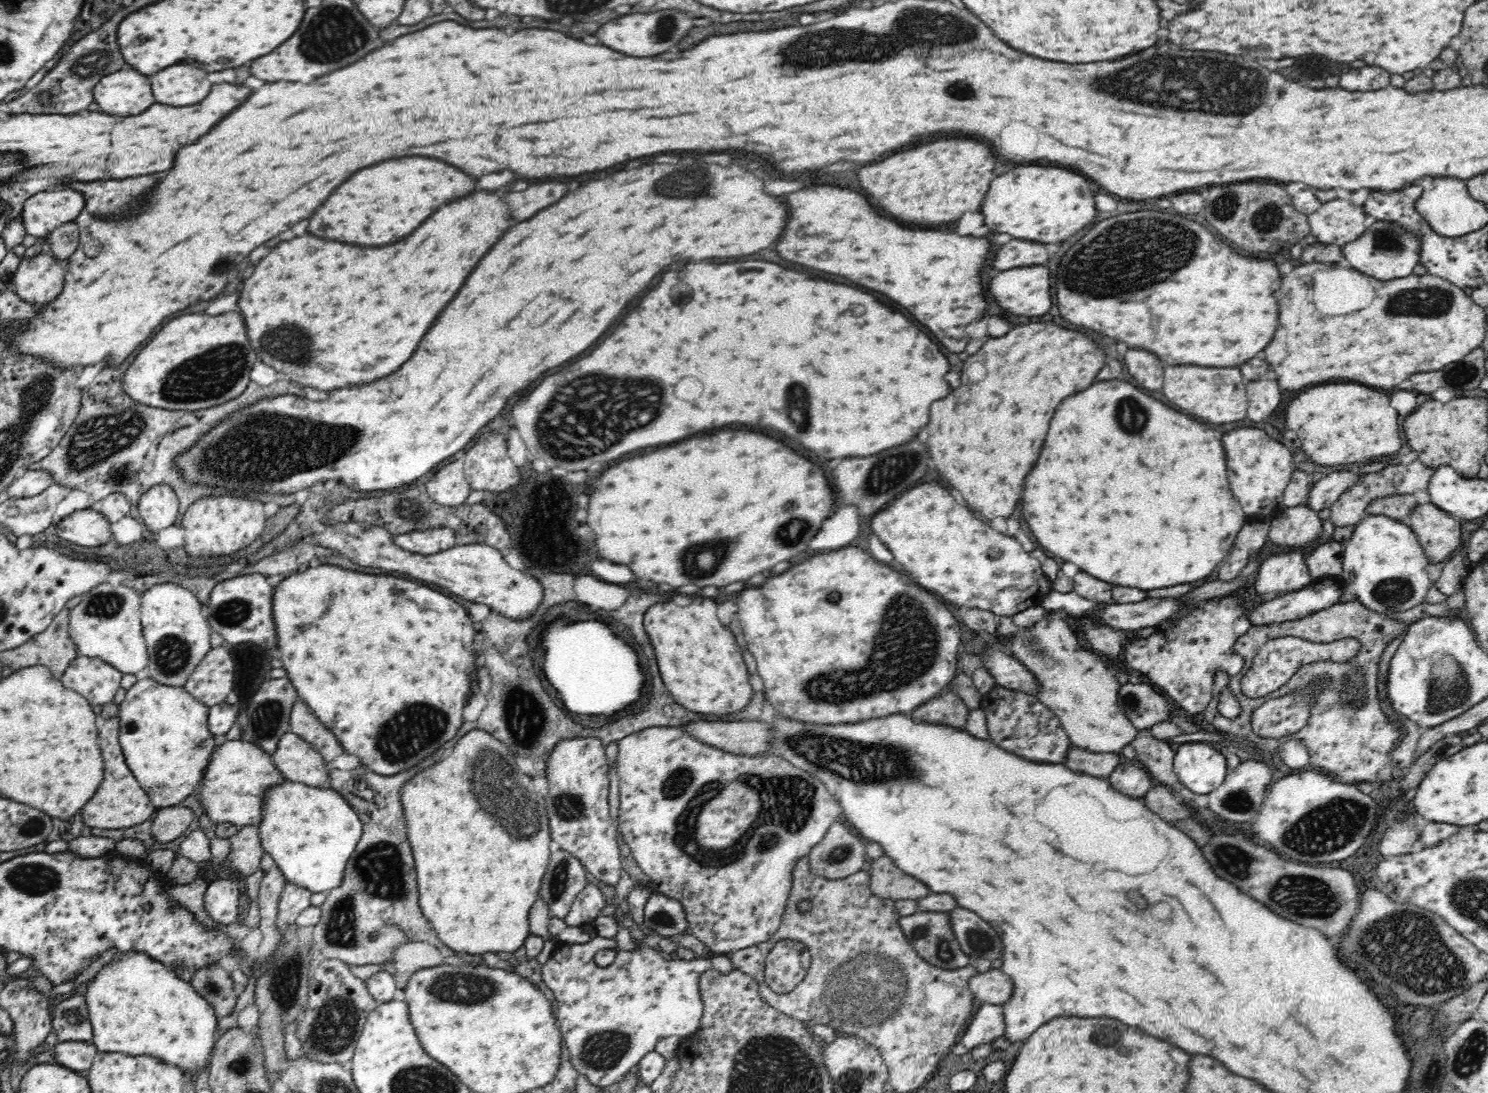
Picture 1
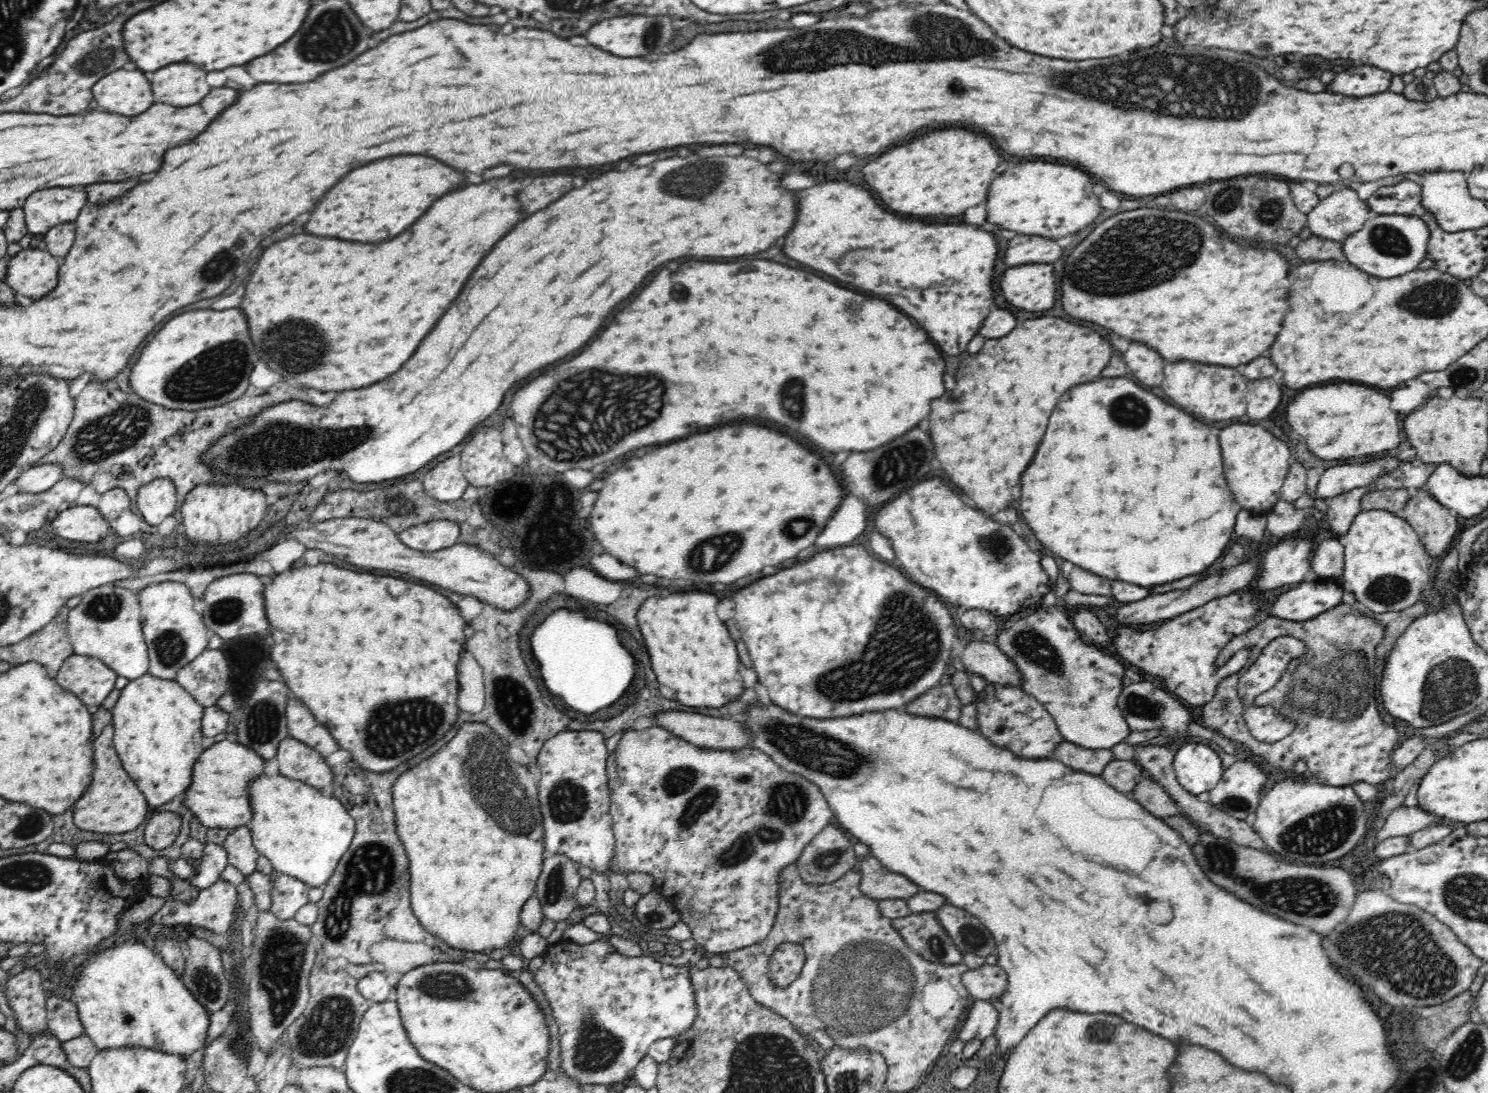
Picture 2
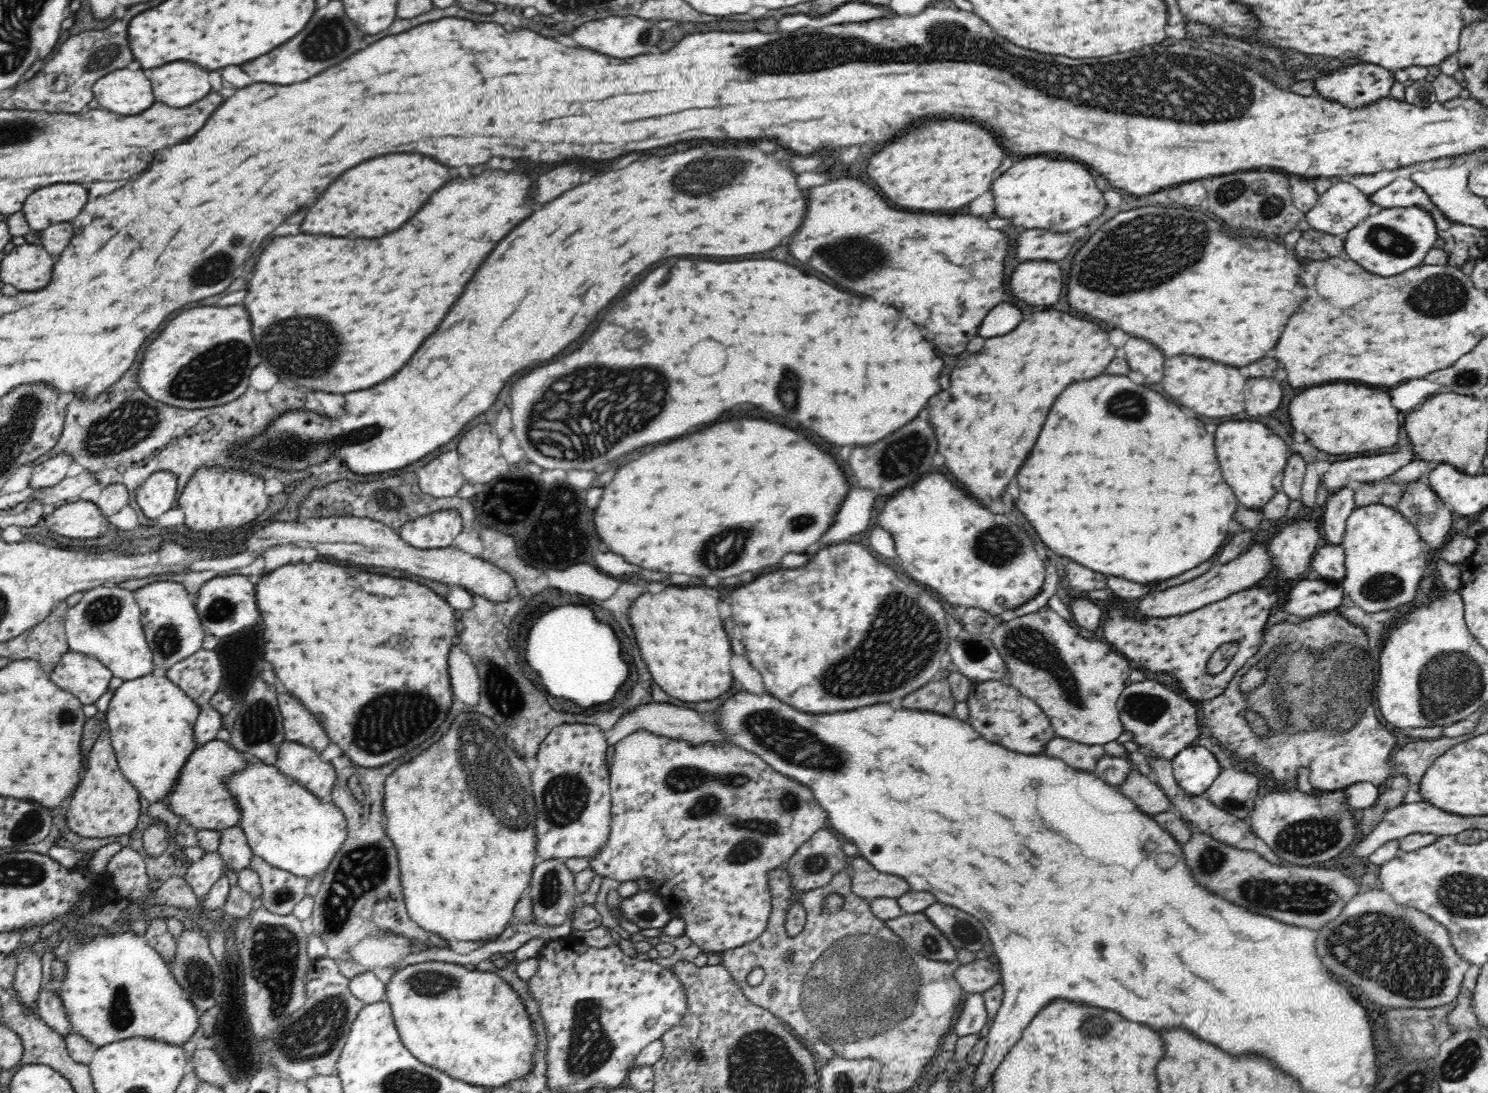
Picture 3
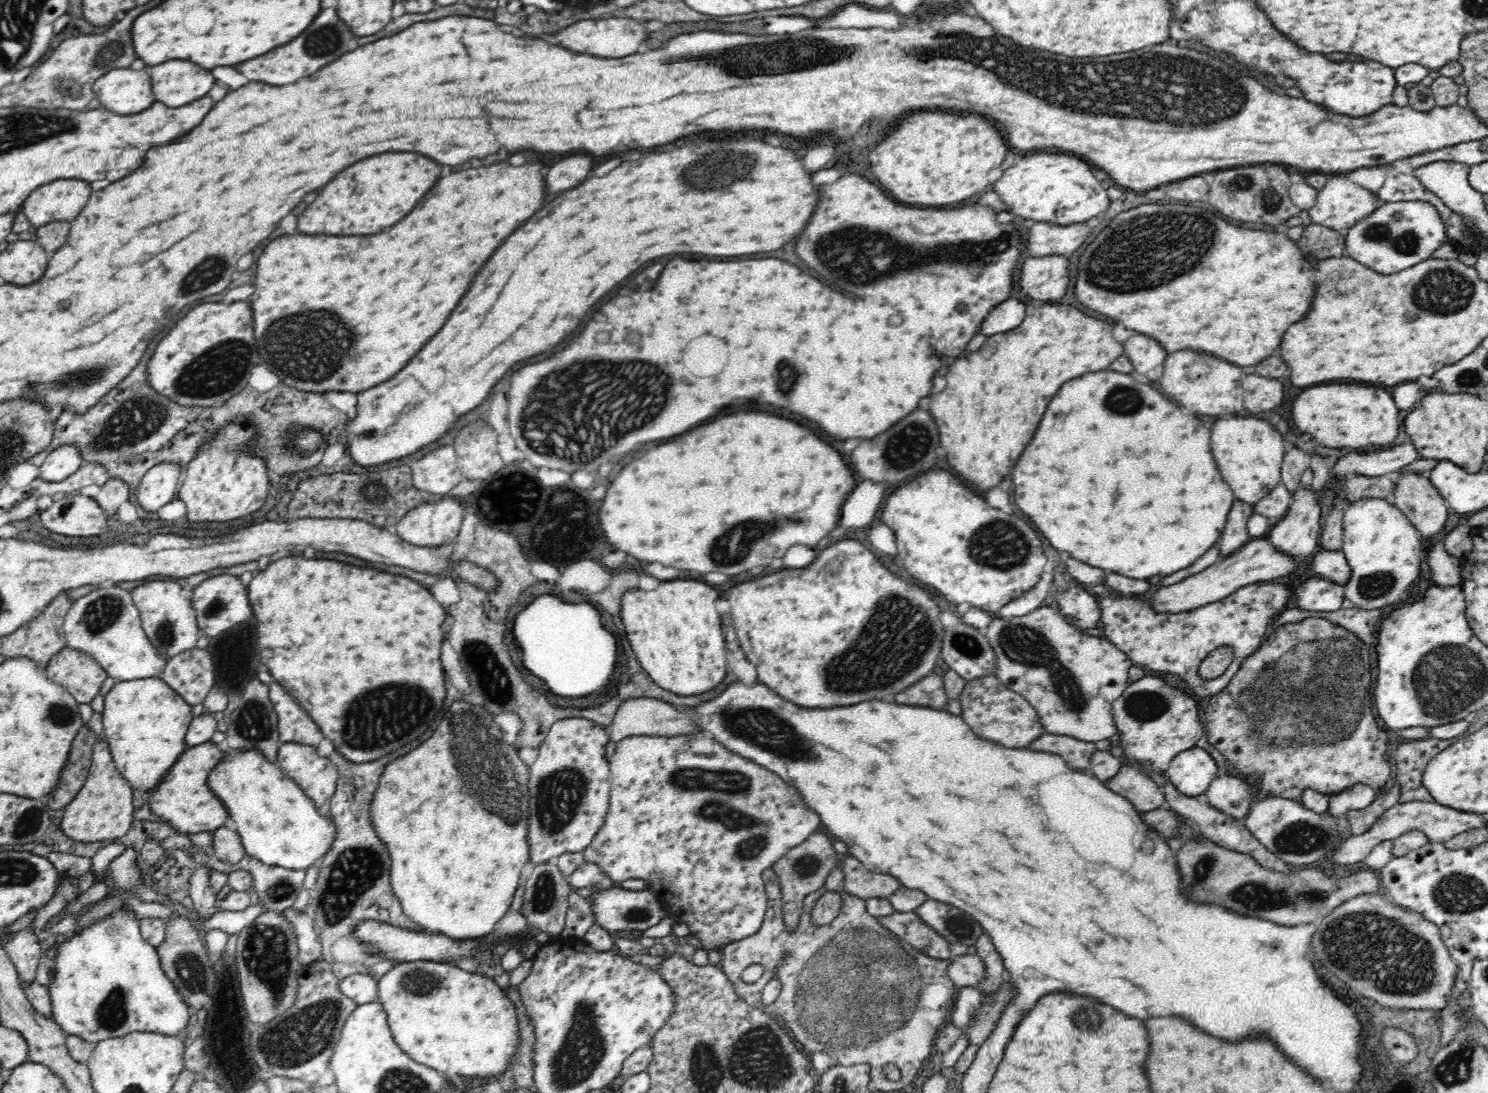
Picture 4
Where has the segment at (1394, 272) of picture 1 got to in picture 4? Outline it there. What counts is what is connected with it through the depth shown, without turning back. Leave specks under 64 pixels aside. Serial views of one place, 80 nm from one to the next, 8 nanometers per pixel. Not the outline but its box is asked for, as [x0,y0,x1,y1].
[1345,201,1448,274]

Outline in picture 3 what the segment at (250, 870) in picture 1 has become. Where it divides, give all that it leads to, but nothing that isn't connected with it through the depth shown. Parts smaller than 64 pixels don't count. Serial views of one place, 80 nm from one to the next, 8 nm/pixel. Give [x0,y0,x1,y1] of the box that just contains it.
[217,825,254,870]

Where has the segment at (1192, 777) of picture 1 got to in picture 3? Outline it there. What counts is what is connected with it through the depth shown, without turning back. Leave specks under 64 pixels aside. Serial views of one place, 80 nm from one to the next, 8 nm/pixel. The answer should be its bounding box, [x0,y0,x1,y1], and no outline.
[1171,744,1221,795]

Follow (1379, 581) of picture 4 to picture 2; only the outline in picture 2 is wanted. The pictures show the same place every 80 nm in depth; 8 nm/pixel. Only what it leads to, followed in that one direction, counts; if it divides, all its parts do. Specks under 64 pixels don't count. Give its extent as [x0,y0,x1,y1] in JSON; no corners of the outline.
[1338,510,1435,612]

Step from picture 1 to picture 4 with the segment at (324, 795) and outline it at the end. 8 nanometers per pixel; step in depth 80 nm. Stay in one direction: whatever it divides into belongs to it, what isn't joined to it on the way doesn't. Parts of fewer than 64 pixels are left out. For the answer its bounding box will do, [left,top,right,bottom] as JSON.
[206,746,336,870]

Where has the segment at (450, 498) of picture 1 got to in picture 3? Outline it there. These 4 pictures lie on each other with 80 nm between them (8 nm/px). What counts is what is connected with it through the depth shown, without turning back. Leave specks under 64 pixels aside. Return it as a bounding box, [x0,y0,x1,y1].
[416,449,465,498]

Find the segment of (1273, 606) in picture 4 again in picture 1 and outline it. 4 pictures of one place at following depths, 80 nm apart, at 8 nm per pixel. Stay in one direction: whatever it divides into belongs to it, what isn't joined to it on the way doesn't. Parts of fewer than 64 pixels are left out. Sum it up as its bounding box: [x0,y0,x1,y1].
[1122,594,1254,714]

